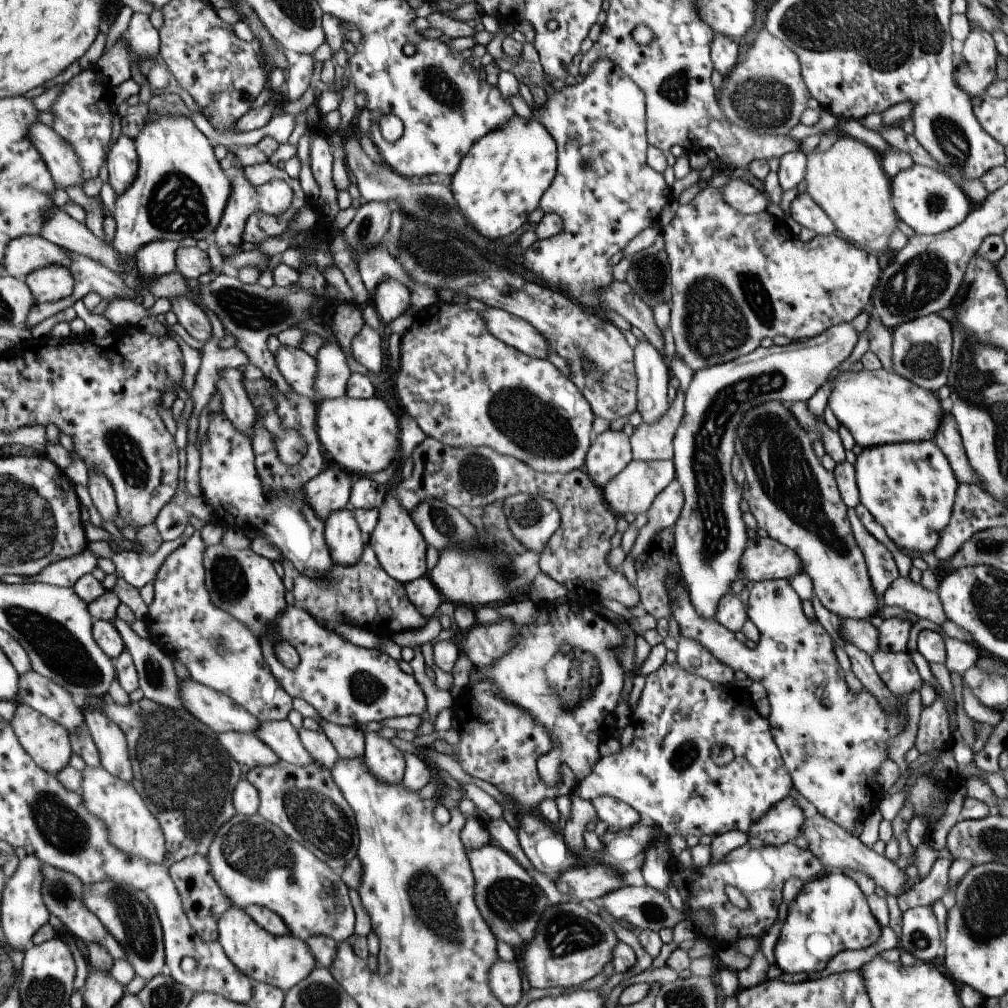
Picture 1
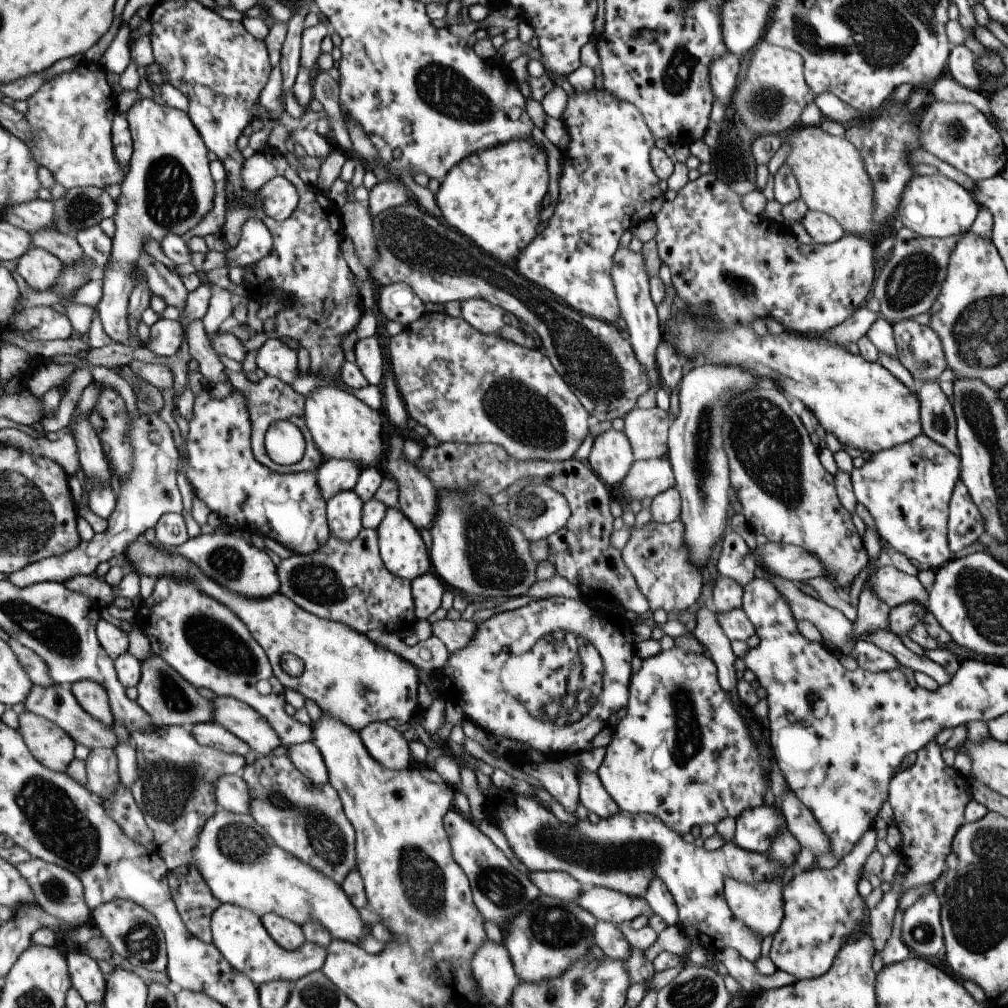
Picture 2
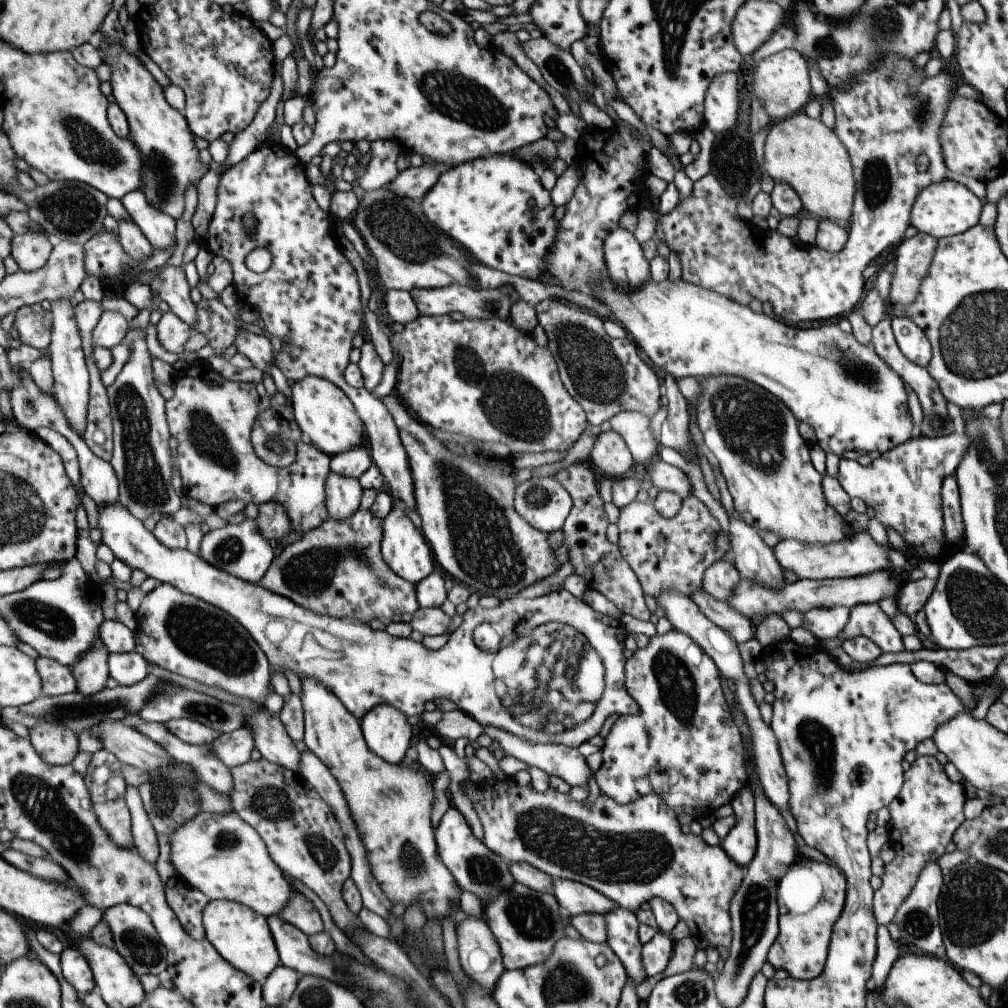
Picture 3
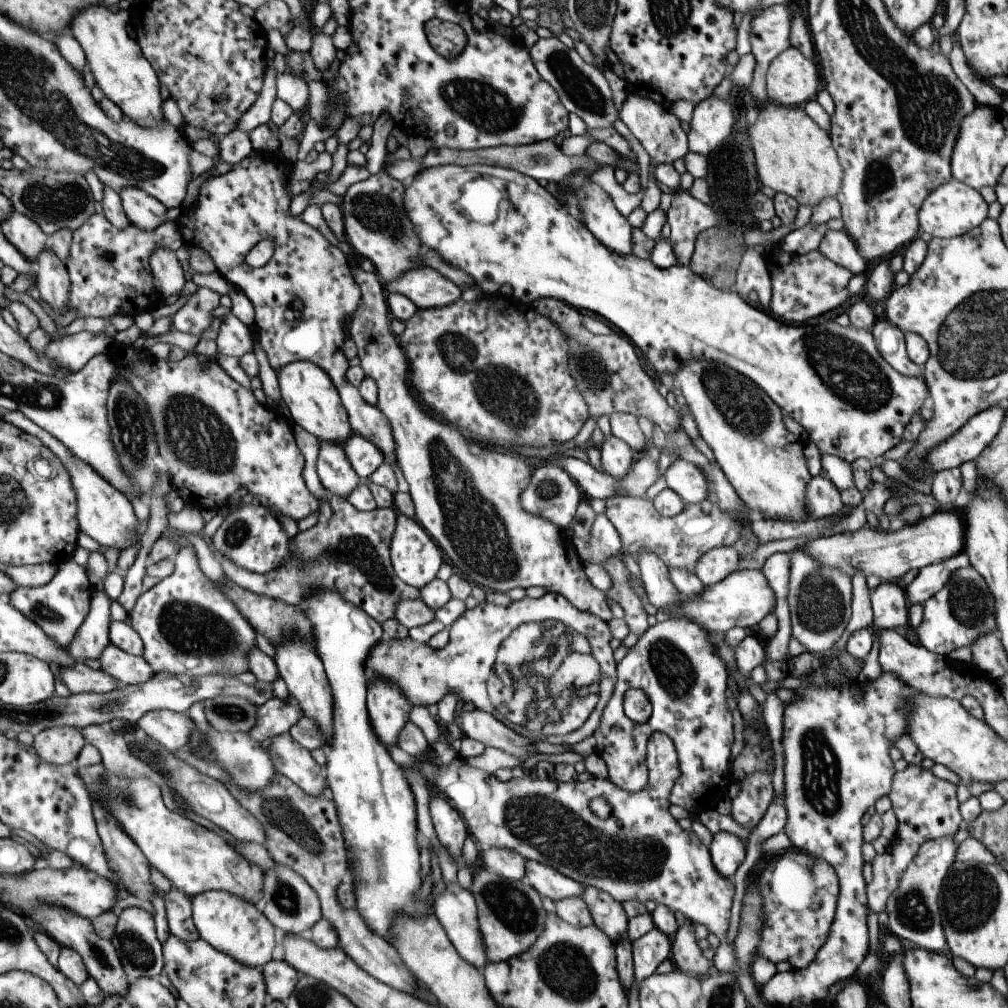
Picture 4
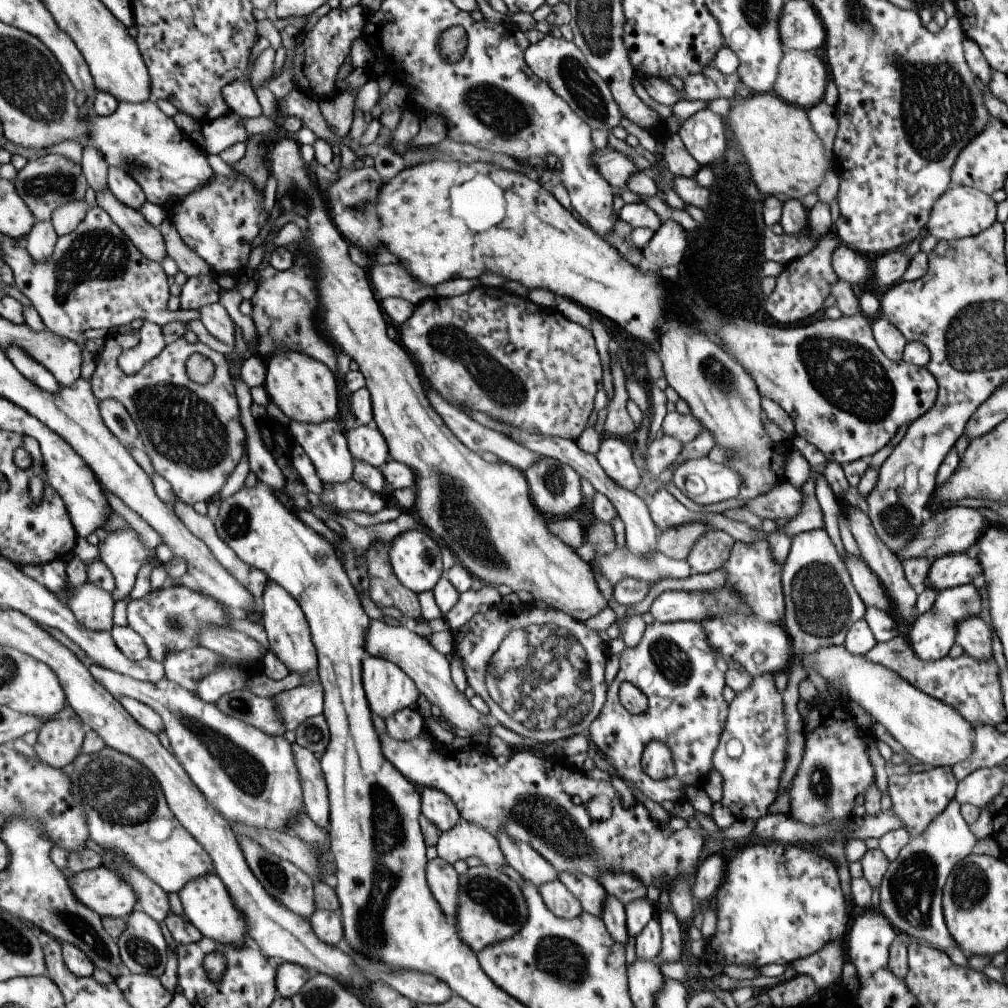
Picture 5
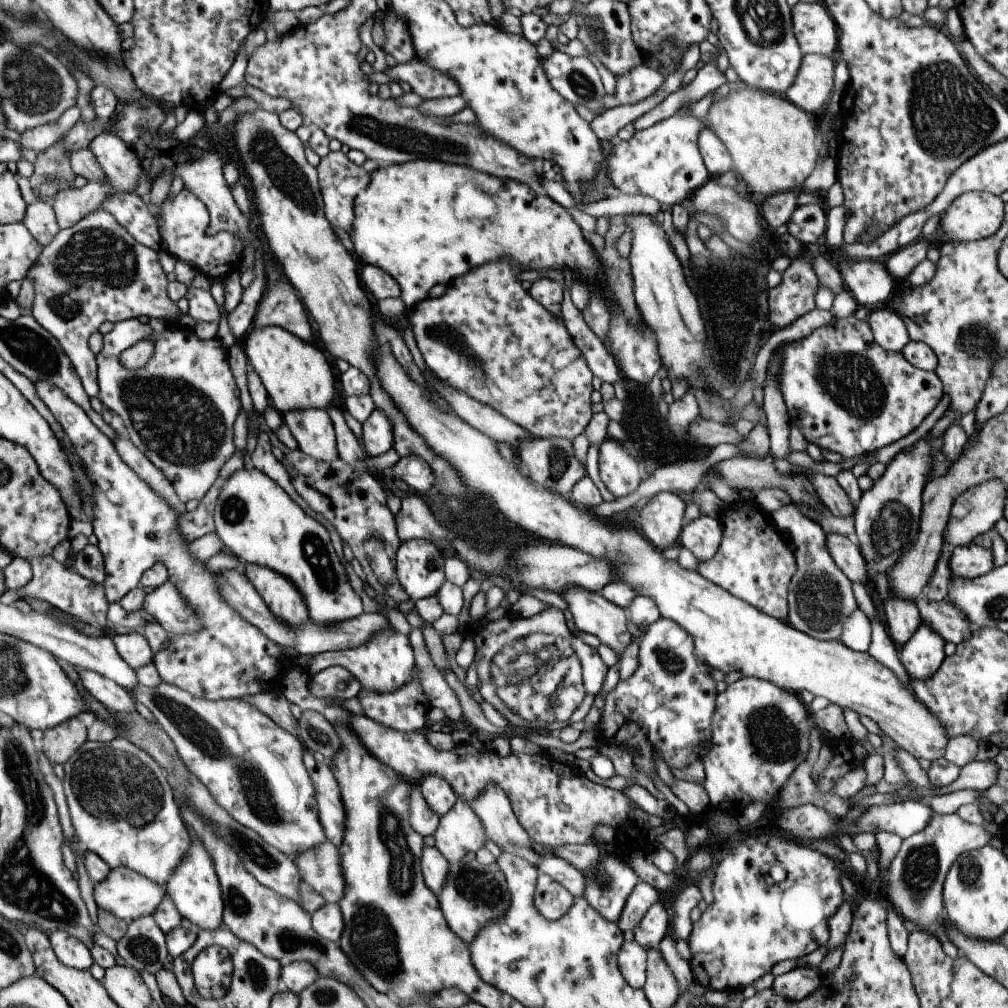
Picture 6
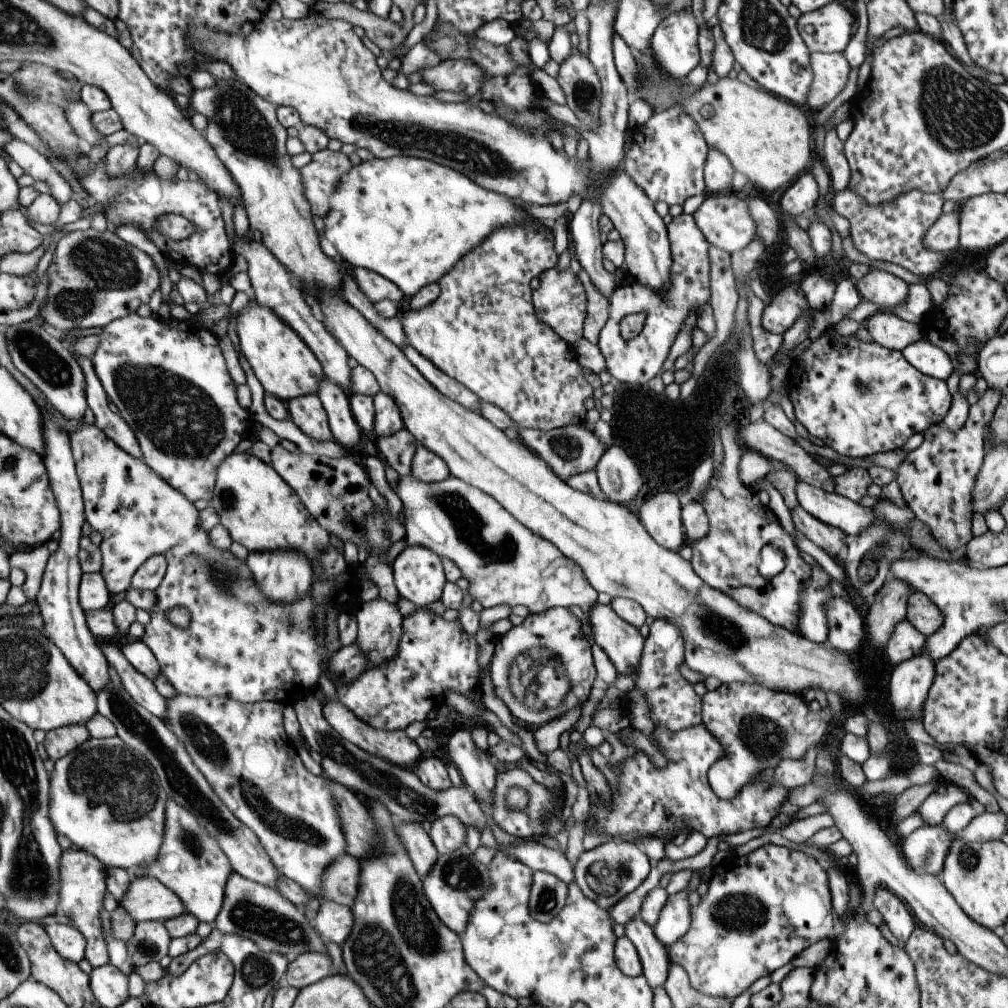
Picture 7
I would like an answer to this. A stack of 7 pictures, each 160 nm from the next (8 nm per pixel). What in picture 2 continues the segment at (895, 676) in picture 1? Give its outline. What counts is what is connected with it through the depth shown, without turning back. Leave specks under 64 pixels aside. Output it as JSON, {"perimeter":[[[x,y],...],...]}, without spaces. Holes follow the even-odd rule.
{"perimeter":[[[863,639],[854,642],[851,658],[855,660],[859,669],[872,673],[889,672],[899,666],[892,654]]]}

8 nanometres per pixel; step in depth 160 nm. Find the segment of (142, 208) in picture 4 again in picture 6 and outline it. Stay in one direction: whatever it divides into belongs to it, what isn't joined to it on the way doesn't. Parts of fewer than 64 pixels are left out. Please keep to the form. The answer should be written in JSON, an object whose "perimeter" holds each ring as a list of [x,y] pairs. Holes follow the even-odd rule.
{"perimeter":[[[98,133],[89,142],[88,150],[93,154],[103,175],[109,178],[114,192],[131,193],[137,188],[142,171],[134,152],[115,134]]]}

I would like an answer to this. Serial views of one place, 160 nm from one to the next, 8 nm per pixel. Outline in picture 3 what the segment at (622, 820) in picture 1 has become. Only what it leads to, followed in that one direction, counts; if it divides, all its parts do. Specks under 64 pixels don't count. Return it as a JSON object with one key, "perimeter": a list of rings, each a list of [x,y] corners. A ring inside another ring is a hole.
{"perimeter":[[[485,726],[483,728],[484,734],[491,740],[495,739],[504,754],[509,754],[513,756],[513,758],[517,758],[518,761],[525,762],[525,764],[529,766],[535,766],[548,775],[558,776],[570,787],[587,786],[587,780],[592,776],[592,772],[589,771],[589,768],[585,765],[584,757],[577,749],[566,747],[565,745],[549,743],[543,745],[537,742],[524,741],[495,727]]]}

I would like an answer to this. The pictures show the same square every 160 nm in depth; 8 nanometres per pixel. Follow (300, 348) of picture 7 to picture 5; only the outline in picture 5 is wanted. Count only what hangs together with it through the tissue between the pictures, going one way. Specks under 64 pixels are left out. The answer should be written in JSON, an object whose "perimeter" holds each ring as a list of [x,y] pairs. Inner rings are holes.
{"perimeter":[[[295,351],[275,353],[264,361],[263,388],[269,400],[291,421],[319,424],[338,418],[338,398],[334,374],[321,362]]]}

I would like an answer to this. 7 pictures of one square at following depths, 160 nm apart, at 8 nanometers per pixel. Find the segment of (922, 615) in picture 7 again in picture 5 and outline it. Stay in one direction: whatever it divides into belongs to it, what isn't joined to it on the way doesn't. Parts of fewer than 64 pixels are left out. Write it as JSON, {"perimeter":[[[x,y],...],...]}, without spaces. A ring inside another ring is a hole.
{"perimeter":[[[967,617],[956,626],[955,642],[967,656],[988,661],[992,658],[991,633],[981,618]]]}

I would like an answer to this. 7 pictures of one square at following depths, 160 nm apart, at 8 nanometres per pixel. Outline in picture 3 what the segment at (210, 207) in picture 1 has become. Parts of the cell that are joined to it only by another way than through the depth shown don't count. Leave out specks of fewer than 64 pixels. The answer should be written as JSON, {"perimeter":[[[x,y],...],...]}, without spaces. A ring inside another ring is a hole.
{"perimeter":[[[94,35],[92,43],[96,46],[97,50],[102,54],[102,63],[111,65],[111,77],[108,80],[110,82],[111,93],[115,99],[115,104],[123,111],[123,114],[126,116],[128,122],[128,138],[131,142],[137,147],[139,151],[140,158],[140,191],[145,195],[145,200],[155,207],[155,210],[161,211],[162,213],[166,213],[172,215],[173,218],[179,218],[181,216],[181,212],[183,212],[183,192],[187,190],[187,186],[191,186],[191,184],[196,185],[198,180],[204,176],[204,174],[208,171],[209,166],[204,165],[199,161],[197,157],[197,148],[195,147],[195,142],[193,141],[192,132],[189,130],[187,126],[187,121],[185,117],[181,115],[177,110],[171,108],[169,104],[163,99],[162,88],[155,82],[153,77],[149,71],[142,65],[140,60],[135,56],[130,56],[123,49],[121,43],[117,45],[113,45],[108,47],[105,43],[102,42],[102,37]],[[101,311],[99,320],[92,330],[92,348],[95,345],[110,349],[122,342],[123,335],[126,333],[128,321],[113,311]]]}

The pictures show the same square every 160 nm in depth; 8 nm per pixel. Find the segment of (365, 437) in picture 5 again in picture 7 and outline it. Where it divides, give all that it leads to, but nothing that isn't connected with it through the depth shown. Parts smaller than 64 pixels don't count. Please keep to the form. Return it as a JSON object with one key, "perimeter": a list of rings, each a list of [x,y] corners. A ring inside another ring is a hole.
{"perimeter":[[[377,391],[372,396],[374,406],[373,436],[374,439],[395,434],[403,428],[403,423],[393,399],[384,392]]]}

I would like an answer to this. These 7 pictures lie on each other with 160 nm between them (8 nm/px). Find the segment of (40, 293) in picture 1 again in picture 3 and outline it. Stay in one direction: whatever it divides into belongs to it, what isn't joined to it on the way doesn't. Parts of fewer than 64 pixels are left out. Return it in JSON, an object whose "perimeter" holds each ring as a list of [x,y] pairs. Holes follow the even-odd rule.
{"perimeter":[[[30,231],[29,234],[16,235],[12,238],[10,257],[19,271],[33,272],[44,268],[52,245],[53,241],[41,233]]]}

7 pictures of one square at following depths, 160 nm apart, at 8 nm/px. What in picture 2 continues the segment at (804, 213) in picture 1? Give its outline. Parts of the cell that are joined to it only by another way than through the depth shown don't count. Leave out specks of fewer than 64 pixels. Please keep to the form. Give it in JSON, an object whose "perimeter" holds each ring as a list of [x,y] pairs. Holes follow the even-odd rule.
{"perimeter":[[[807,209],[799,223],[808,232],[813,243],[831,244],[844,235],[842,228],[831,216],[819,211]]]}

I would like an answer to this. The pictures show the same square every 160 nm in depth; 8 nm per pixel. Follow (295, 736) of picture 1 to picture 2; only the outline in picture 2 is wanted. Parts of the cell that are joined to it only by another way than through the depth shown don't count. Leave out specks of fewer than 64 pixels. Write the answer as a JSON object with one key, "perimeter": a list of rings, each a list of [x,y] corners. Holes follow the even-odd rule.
{"perimeter":[[[297,743],[286,746],[288,747],[285,752],[286,757],[303,776],[306,776],[314,785],[328,782],[325,763],[313,743]]]}

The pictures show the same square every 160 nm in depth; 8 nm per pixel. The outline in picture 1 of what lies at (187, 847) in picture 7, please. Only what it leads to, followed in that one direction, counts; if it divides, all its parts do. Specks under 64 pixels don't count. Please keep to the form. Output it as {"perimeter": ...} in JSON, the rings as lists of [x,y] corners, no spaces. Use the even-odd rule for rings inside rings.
{"perimeter":[[[229,907],[220,914],[216,927],[217,942],[221,945],[225,956],[253,983],[265,983],[277,987],[284,993],[303,980],[317,966],[305,941],[289,933],[281,936],[269,934],[257,926],[243,909]]]}

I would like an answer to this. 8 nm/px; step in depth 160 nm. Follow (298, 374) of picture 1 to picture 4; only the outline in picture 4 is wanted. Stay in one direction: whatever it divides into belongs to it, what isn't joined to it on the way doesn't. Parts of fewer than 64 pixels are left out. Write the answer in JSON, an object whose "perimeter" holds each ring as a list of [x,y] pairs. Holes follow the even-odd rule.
{"perimeter":[[[230,312],[224,316],[218,330],[215,342],[219,354],[239,358],[252,352],[253,329],[245,326]]]}

